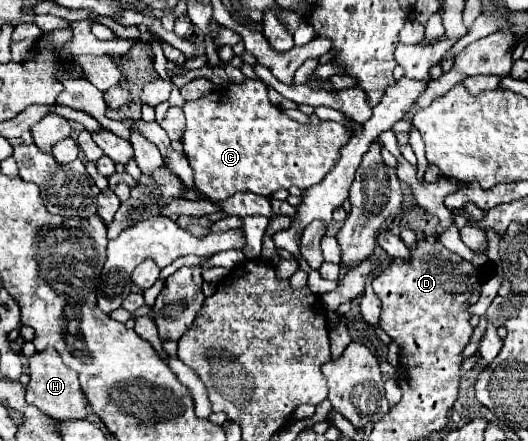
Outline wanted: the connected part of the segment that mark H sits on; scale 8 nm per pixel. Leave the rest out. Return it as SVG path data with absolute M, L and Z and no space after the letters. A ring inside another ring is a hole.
M53 348L37 352L35 356L29 358L29 376L31 376L31 380L27 384L27 402L29 404L35 404L39 410L47 412L57 422L87 420L87 398L81 392L77 374L63 364L61 356Z

